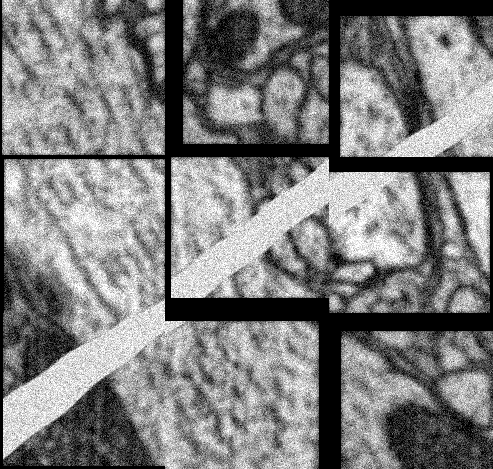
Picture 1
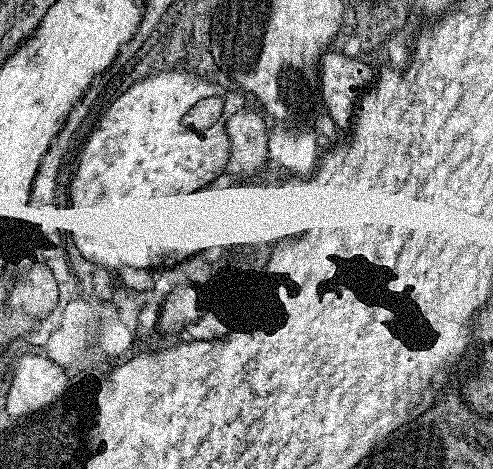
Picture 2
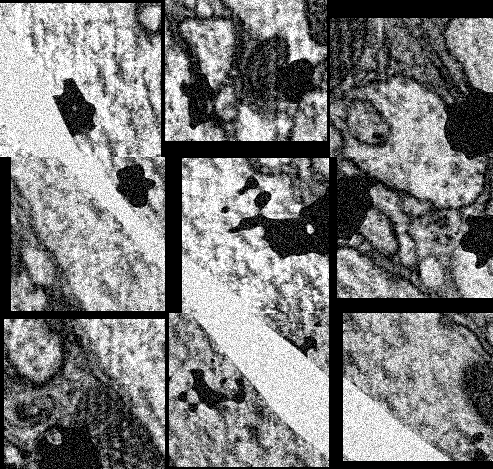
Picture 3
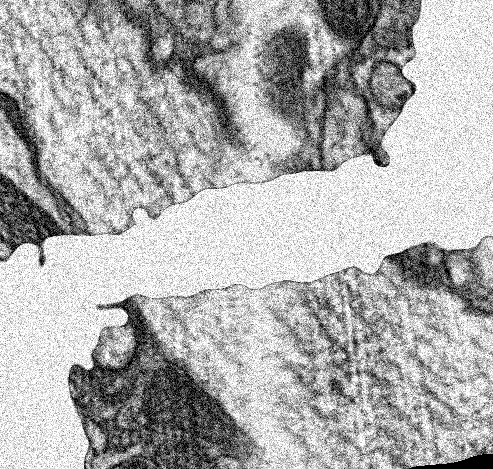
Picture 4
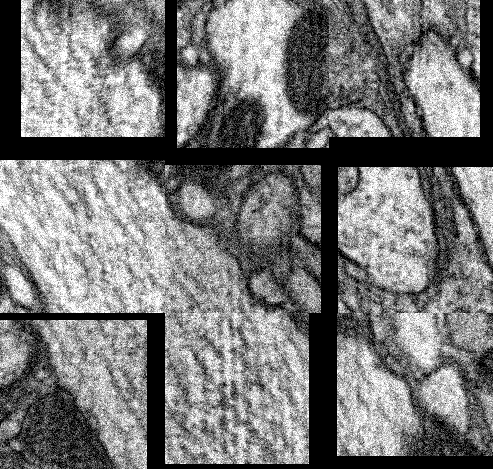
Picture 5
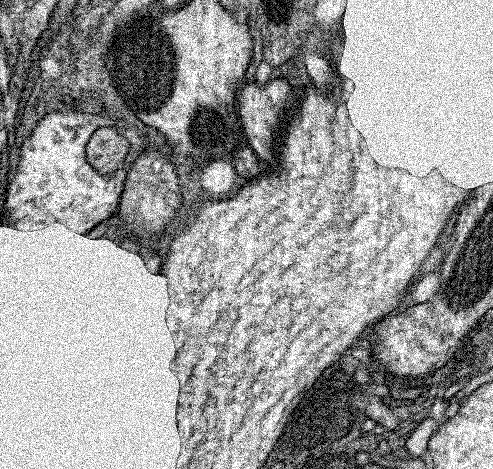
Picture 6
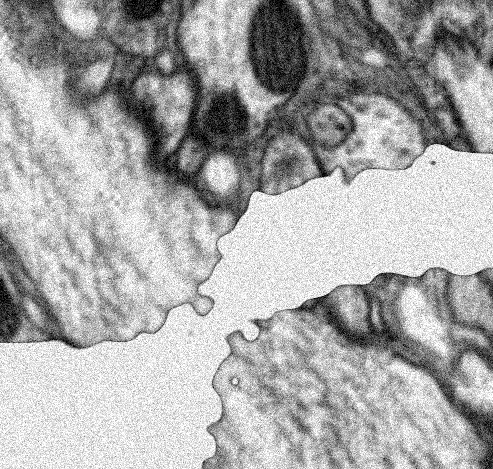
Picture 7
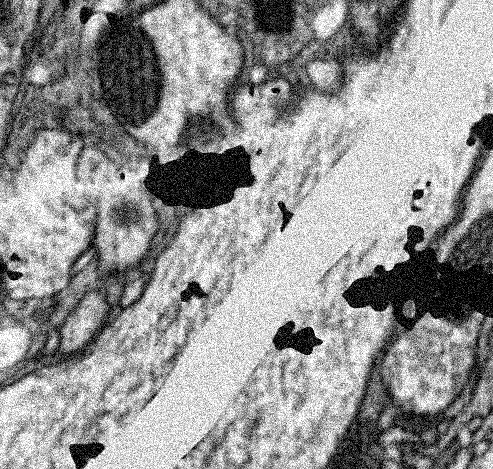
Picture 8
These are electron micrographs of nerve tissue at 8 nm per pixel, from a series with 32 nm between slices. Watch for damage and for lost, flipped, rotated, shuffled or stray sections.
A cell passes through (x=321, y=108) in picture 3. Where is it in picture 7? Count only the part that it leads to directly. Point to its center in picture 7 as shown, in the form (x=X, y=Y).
(x=293, y=180)

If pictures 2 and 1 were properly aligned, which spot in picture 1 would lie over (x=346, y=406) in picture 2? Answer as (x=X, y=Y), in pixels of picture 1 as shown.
(x=119, y=311)

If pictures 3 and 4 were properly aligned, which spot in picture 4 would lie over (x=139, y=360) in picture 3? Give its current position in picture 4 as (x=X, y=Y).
(x=203, y=345)

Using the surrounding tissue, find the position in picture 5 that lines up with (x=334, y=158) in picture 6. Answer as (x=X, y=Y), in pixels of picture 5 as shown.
(x=105, y=119)

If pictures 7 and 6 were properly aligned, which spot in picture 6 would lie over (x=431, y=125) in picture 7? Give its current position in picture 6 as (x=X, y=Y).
(x=13, y=149)

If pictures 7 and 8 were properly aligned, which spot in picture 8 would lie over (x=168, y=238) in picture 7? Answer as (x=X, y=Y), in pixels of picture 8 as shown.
(x=230, y=213)

